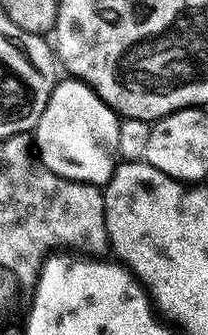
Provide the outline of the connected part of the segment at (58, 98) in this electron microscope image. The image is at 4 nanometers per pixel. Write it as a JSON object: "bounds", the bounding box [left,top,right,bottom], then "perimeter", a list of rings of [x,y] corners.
{"bounds":[34,78,121,184],"perimeter":[[[61,78],[50,93],[50,101],[46,101],[46,109],[42,109],[42,117],[35,125],[34,150],[46,165],[46,169],[58,173],[58,177],[66,177],[79,183],[106,184],[116,172],[118,163],[109,144],[108,147],[104,144],[104,139],[114,141],[118,137],[120,120],[121,116],[112,111],[110,105],[106,105],[106,101],[102,101],[102,97],[98,97],[98,93],[94,93],[94,89],[90,89],[80,79]]]}

